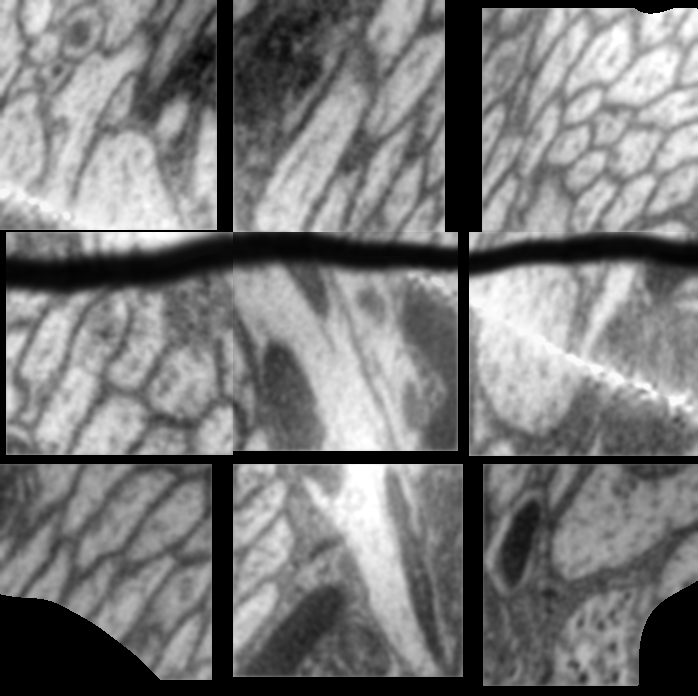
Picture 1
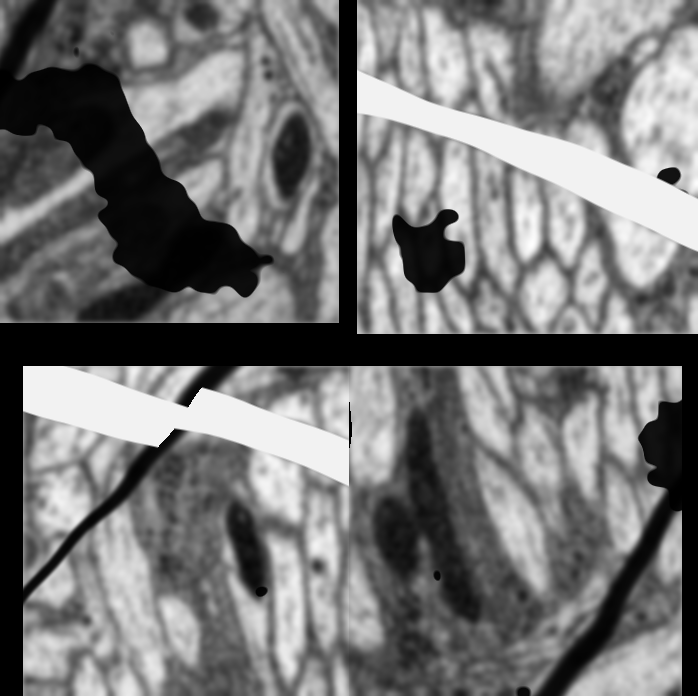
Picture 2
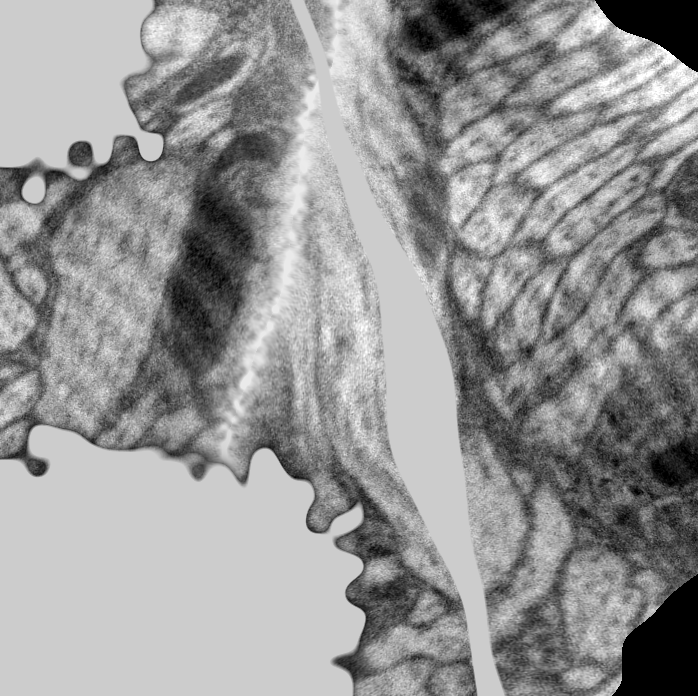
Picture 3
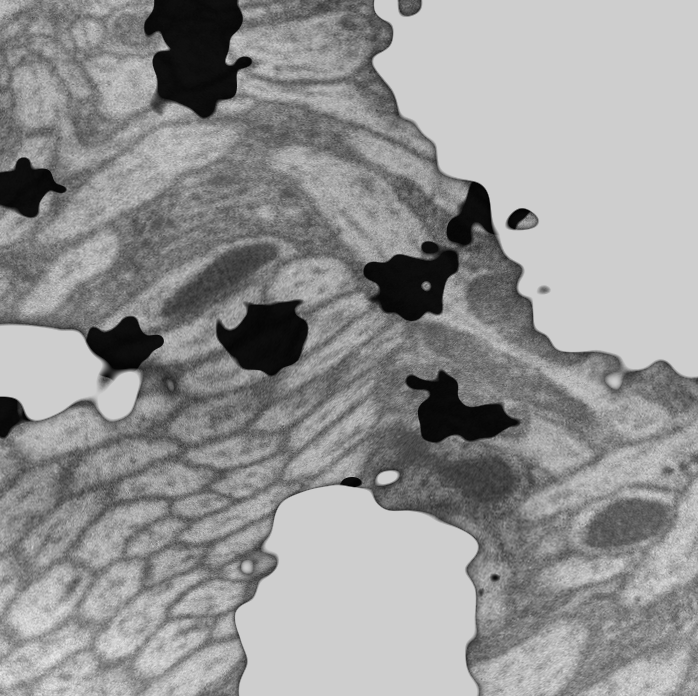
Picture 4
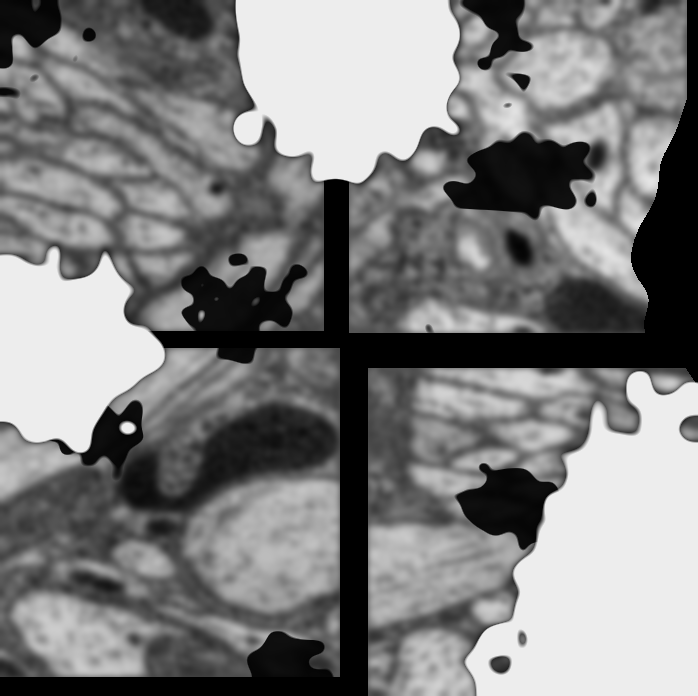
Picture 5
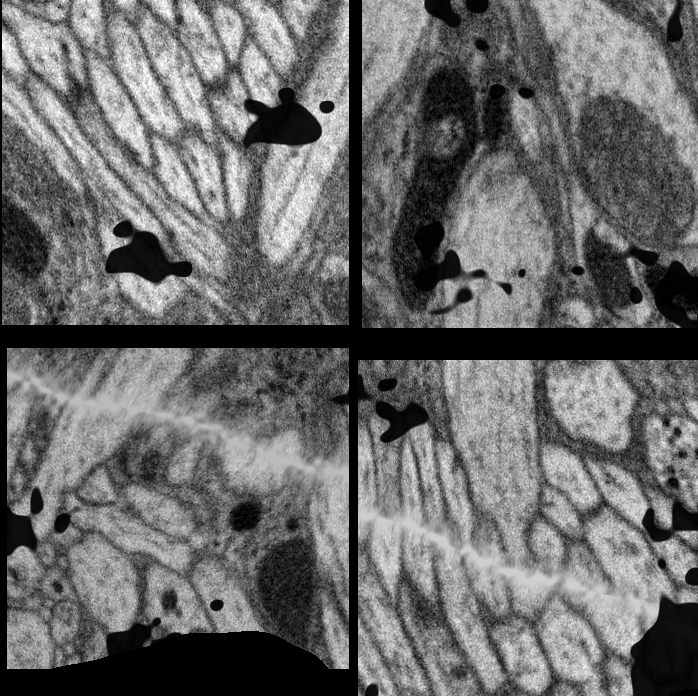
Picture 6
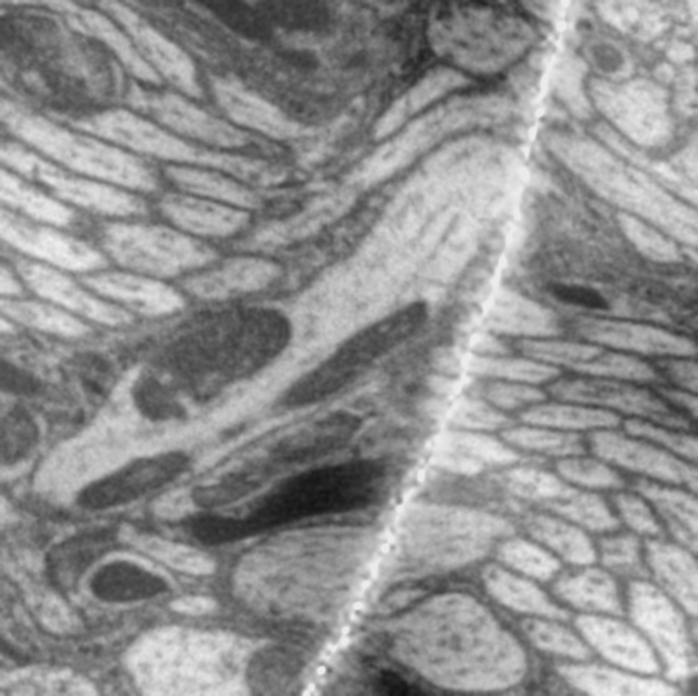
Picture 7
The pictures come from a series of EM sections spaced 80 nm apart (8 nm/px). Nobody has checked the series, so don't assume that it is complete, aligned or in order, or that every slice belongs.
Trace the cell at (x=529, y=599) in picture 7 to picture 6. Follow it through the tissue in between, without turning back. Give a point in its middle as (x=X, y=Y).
(x=621, y=488)

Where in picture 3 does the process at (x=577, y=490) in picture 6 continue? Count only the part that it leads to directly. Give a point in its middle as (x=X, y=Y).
(x=13, y=401)

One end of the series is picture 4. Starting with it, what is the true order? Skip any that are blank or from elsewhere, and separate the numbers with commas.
4, 2, 7, 1, 3, 5, 6

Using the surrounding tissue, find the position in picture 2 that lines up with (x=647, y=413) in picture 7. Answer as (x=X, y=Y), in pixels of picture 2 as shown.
(x=364, y=299)

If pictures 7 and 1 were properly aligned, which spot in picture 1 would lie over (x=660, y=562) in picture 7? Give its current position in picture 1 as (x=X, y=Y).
(x=615, y=106)

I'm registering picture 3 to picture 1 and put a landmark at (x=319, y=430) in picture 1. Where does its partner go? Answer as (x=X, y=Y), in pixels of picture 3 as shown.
(x=399, y=188)

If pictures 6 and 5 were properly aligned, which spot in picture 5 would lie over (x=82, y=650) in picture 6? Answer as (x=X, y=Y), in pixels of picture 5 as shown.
(x=642, y=16)

